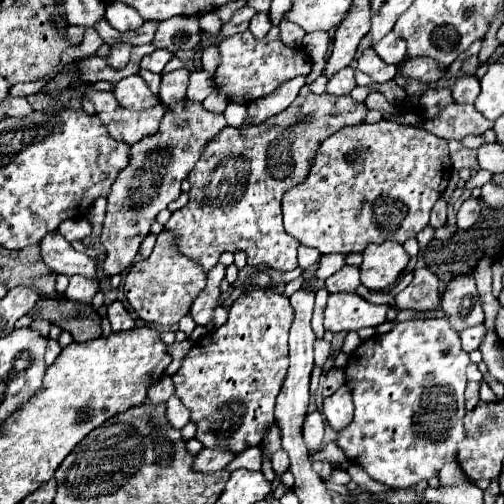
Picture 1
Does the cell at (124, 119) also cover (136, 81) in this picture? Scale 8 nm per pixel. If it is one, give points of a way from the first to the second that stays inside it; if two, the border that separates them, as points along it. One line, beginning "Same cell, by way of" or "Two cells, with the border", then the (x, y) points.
Two cells, with the border (113, 91), (119, 104), (129, 110), (141, 111), (151, 109), (161, 103)

